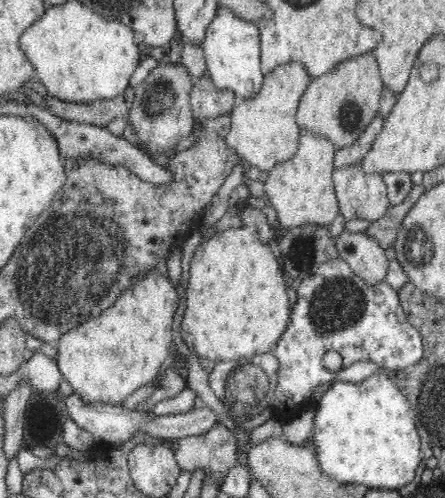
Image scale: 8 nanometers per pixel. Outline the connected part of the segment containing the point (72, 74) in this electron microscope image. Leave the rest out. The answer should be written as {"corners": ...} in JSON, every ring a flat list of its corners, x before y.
{"corners":[[82,1,46,7,44,14,24,30,20,40,21,48,35,68,36,78,46,87,46,95,66,101,111,99,120,95,144,58,138,49,139,35,134,28,120,20,108,20]]}

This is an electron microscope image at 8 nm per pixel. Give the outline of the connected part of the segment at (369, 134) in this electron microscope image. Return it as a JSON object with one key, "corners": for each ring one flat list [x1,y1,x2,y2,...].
{"corners":[[378,112,374,120,364,128,364,132,358,138,358,141,350,146,336,150,333,164,336,166,357,163,363,160,363,156,372,148,383,126,383,116]]}

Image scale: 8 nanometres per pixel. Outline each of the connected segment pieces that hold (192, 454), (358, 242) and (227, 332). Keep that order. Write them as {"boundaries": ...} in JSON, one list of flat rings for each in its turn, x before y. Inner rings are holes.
{"boundaries":[[[216,423,204,434,178,439,164,439,163,444,174,451,176,460,180,462,180,471,194,473,196,470,202,469,208,479,220,479,222,482,228,478,231,469,236,466,238,460,236,437,222,423]],[[343,231,334,239,339,257,362,276,366,283,377,284,378,281,385,280,389,260,375,237,367,231]],[[255,225,242,226,239,228,228,228,224,232,214,234,206,244,200,244,192,251,192,260,189,264,188,285,186,289,186,309,182,323,176,328,179,334,179,342,186,352,196,353,203,359,208,359,214,363,221,361,238,362,244,356,254,356,260,353,274,352,281,334,285,332,289,322,290,303,288,303,288,292,286,291,286,278,284,277,281,260,276,251,266,246,259,237,259,232]]]}

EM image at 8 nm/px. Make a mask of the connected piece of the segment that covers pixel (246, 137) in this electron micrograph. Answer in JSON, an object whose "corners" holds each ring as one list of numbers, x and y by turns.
{"corners":[[298,60,280,64,266,73,260,92,247,99,238,99,232,106,231,124,226,144,251,167,269,172,278,161,288,160,297,152,300,126,296,122,298,102,308,88,311,76]]}

